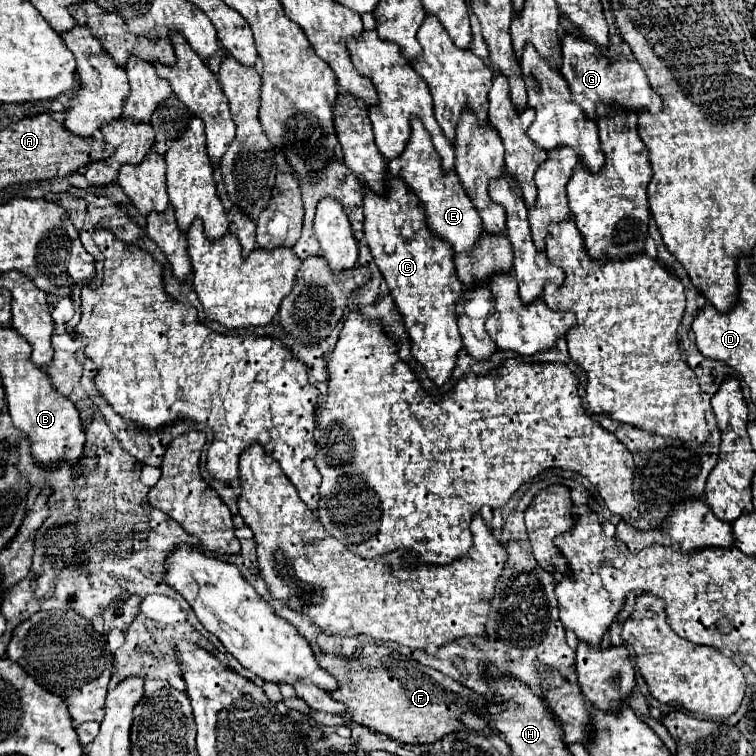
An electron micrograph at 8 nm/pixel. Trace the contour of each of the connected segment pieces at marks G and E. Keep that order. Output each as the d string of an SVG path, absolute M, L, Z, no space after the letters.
M563 35L561 53L563 53L561 73L569 83L573 103L577 103L591 119L597 119L597 111L595 111L597 103L623 105L623 107L635 109L635 111L647 109L649 113L661 111L661 97L651 89L643 67L637 63L637 59L633 55L605 57L605 51L599 45L577 39L573 35Z
M411 117L411 139L407 141L405 151L397 159L389 161L389 173L403 179L419 195L421 203L427 209L429 229L441 239L447 239L457 253L465 253L477 243L479 235L483 233L479 211L475 209L463 185L459 183L457 173L453 169L449 173L443 171L441 157L435 151L431 143L431 135L427 133L419 117Z

